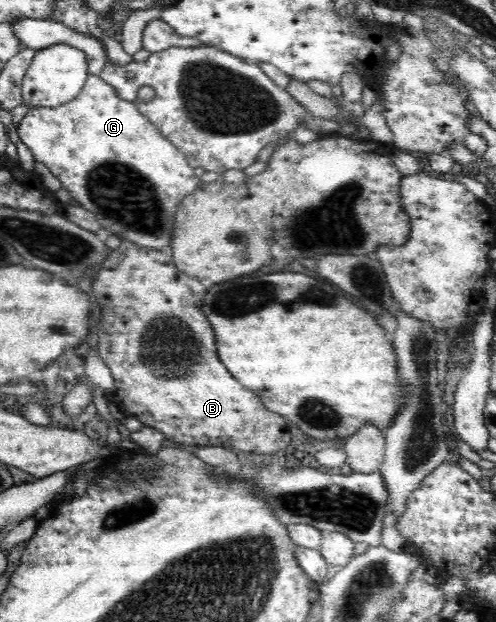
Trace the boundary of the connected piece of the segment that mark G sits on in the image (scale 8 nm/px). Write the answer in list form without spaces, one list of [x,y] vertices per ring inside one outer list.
[[[89,75],[83,90],[73,100],[55,108],[45,108],[41,106],[30,108],[23,120],[21,120],[17,132],[20,142],[28,146],[34,156],[34,160],[43,162],[43,164],[59,178],[61,186],[69,191],[71,198],[77,200],[80,206],[95,215],[97,222],[102,228],[109,229],[112,234],[118,235],[121,240],[129,240],[143,248],[155,249],[159,255],[167,254],[172,239],[176,208],[181,202],[181,199],[184,196],[190,195],[193,191],[196,191],[196,188],[203,183],[203,181],[201,177],[195,176],[195,173],[193,173],[194,167],[187,162],[185,155],[179,152],[179,149],[166,136],[163,136],[146,116],[143,116],[143,114],[139,112],[137,103],[123,100],[123,98],[117,96],[115,88],[103,81],[100,76]]]

